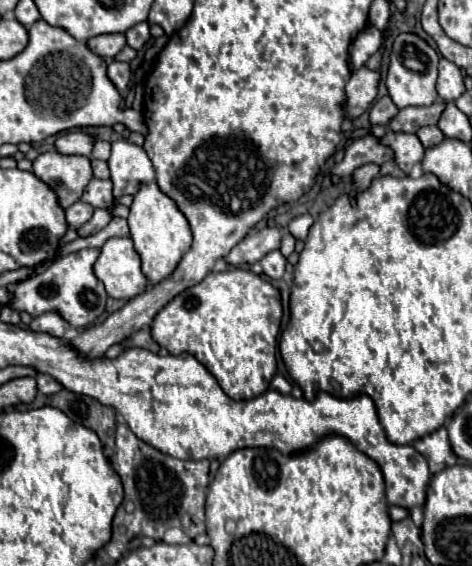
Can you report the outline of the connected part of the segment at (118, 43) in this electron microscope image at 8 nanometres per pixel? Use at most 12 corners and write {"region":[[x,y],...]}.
{"region":[[124,33],[98,35],[88,47],[104,57],[114,59],[124,47]]}

